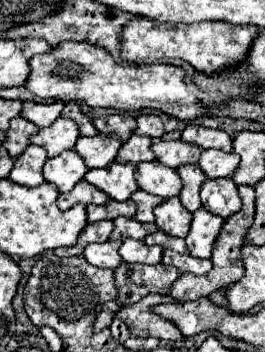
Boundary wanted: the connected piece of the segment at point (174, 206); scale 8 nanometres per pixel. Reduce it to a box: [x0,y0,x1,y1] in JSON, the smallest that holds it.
[155,197,193,237]

